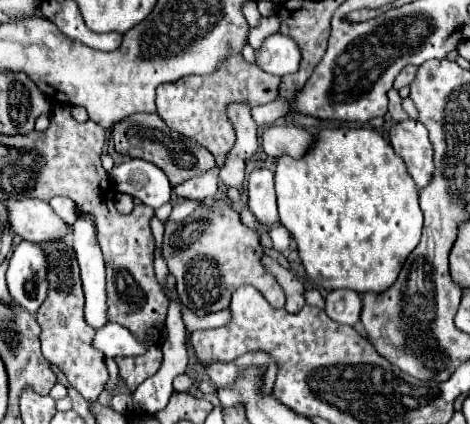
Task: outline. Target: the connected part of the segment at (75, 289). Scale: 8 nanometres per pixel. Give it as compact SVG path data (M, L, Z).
M63 237L55 241L43 241L39 243L39 247L47 255L47 279L49 279L47 297L35 315L41 327L39 341L41 341L43 357L65 373L69 385L75 391L79 391L83 399L97 401L109 375L107 375L105 355L91 345L95 331L83 319L83 289L81 289L79 265L73 251L73 243L69 237Z

